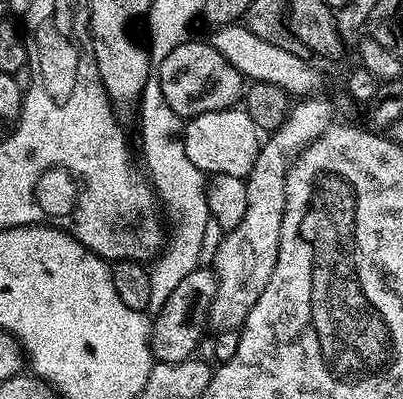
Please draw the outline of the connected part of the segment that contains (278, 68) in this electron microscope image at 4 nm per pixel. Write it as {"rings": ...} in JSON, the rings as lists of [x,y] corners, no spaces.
{"rings":[[[243,23],[218,25],[212,30],[212,33],[211,44],[215,51],[219,51],[219,55],[223,55],[223,59],[227,59],[227,63],[231,63],[231,67],[235,67],[235,71],[239,71],[242,78],[248,79],[250,82],[262,81],[263,83],[271,83],[275,87],[283,87],[283,91],[293,99],[312,97],[320,90],[317,88],[321,85],[321,73],[315,66],[308,65],[310,62],[306,58],[291,55],[291,51],[283,51],[283,47],[275,47],[275,43],[266,43]]]}

